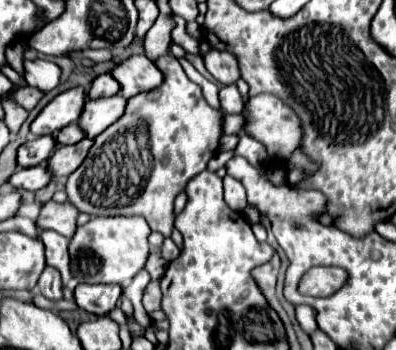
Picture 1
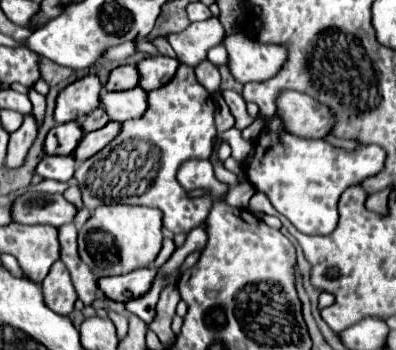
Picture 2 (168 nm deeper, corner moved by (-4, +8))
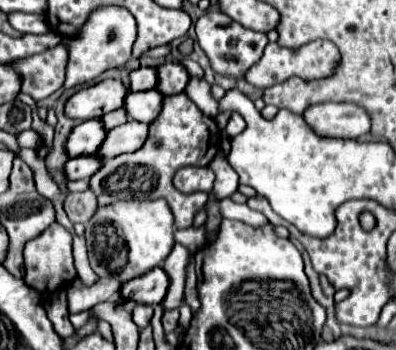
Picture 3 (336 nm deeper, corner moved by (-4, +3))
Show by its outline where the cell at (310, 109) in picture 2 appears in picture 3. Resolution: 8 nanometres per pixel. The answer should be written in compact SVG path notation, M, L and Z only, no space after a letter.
M322 103L308 107L304 119L322 137L358 139L370 133L370 117L360 105Z

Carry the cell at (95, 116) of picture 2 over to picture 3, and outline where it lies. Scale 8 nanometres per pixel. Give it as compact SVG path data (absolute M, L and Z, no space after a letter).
M118 109L118 111L114 111L114 113L108 113L108 115L104 115L104 117L102 117L102 123L104 123L104 127L106 127L106 129L118 127L118 125L122 125L122 123L128 123L128 121L130 121L130 117L128 117L126 109Z

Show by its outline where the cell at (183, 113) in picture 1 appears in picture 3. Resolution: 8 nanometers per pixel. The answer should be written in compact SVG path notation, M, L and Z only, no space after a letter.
M186 93L164 97L162 113L154 123L150 123L150 133L142 149L134 153L122 153L120 157L106 159L102 169L90 177L90 189L98 197L98 205L108 205L120 199L166 199L176 217L176 227L192 227L194 215L206 205L208 193L180 193L172 179L182 167L208 167L210 159L220 151L220 131L212 117L206 117Z

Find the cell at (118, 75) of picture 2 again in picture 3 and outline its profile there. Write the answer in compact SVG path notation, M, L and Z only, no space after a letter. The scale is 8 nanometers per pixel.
M140 67L130 73L130 91L150 91L158 85L158 73L154 67Z

